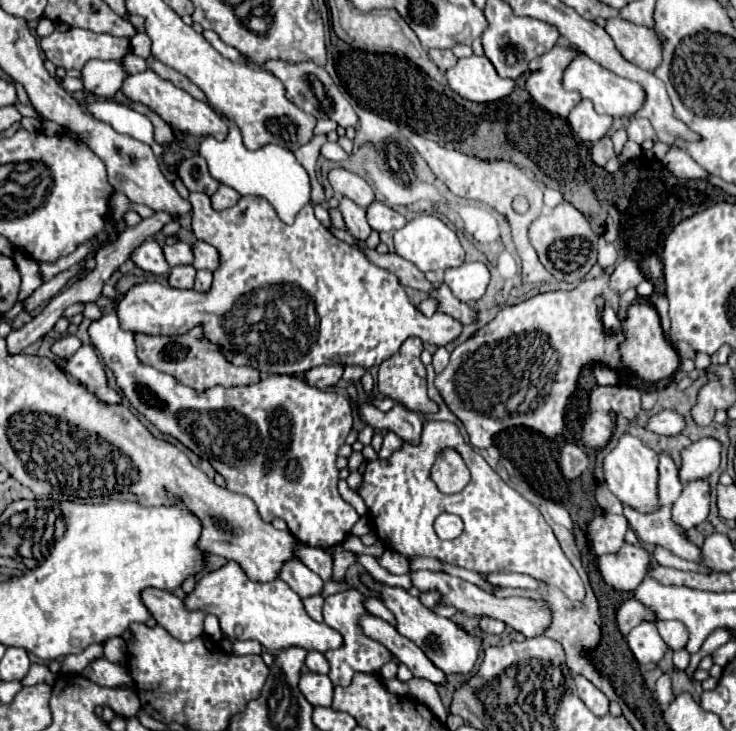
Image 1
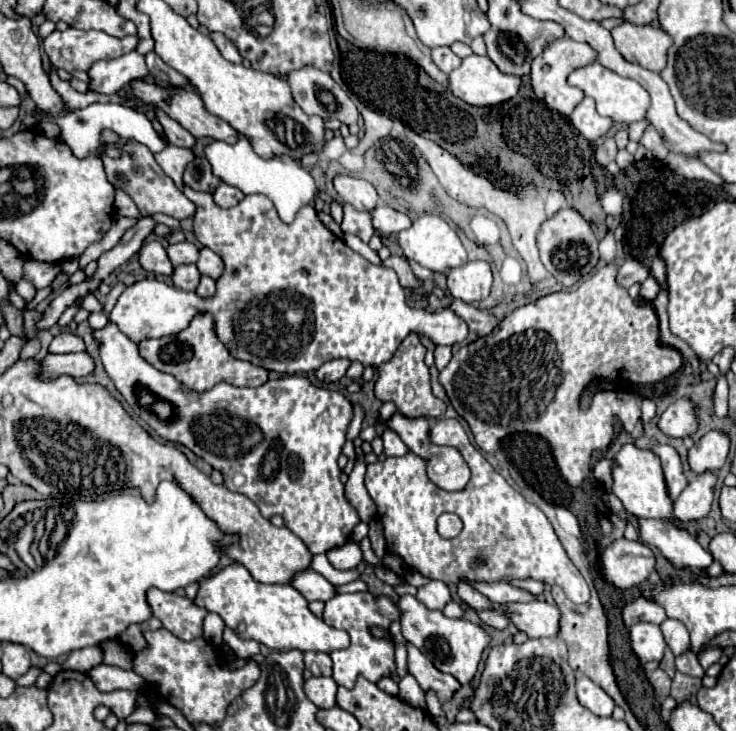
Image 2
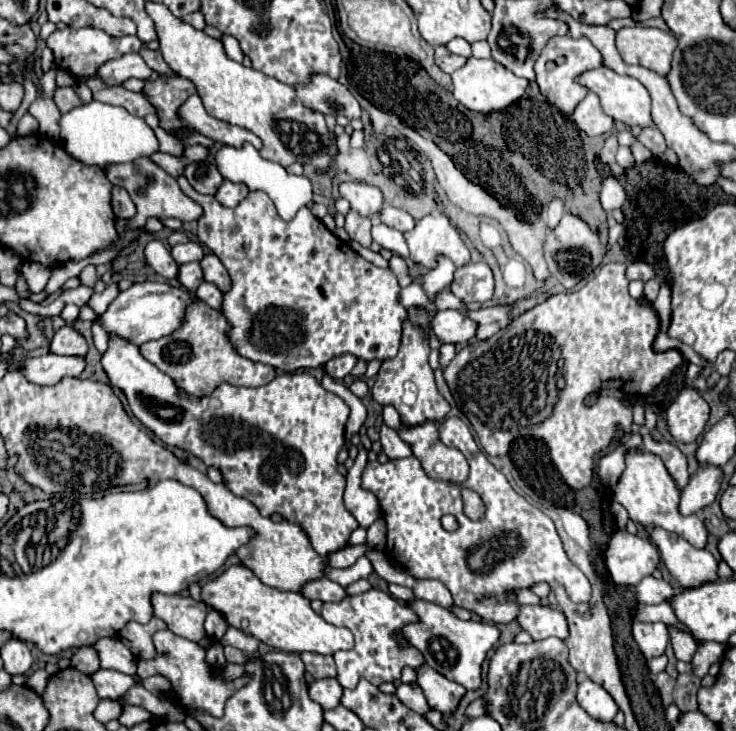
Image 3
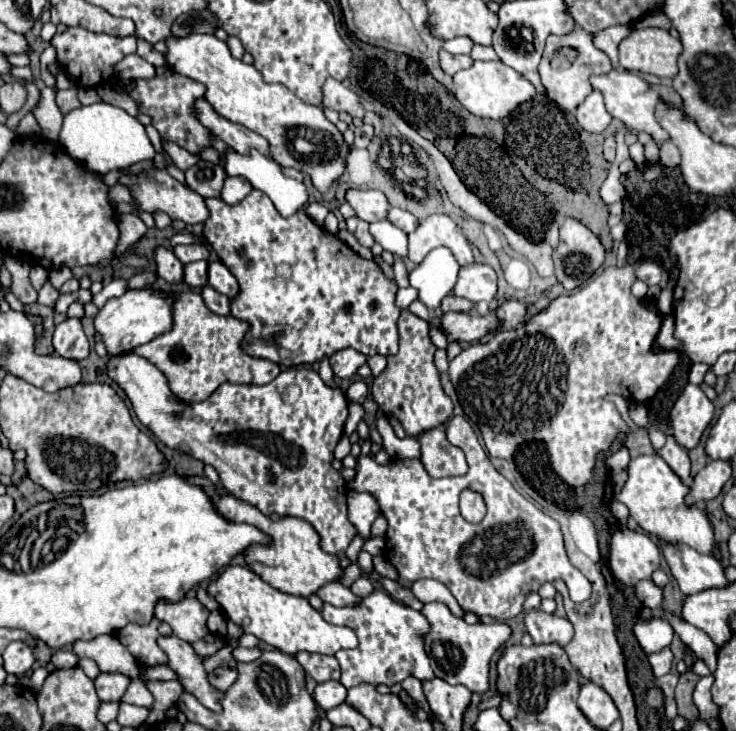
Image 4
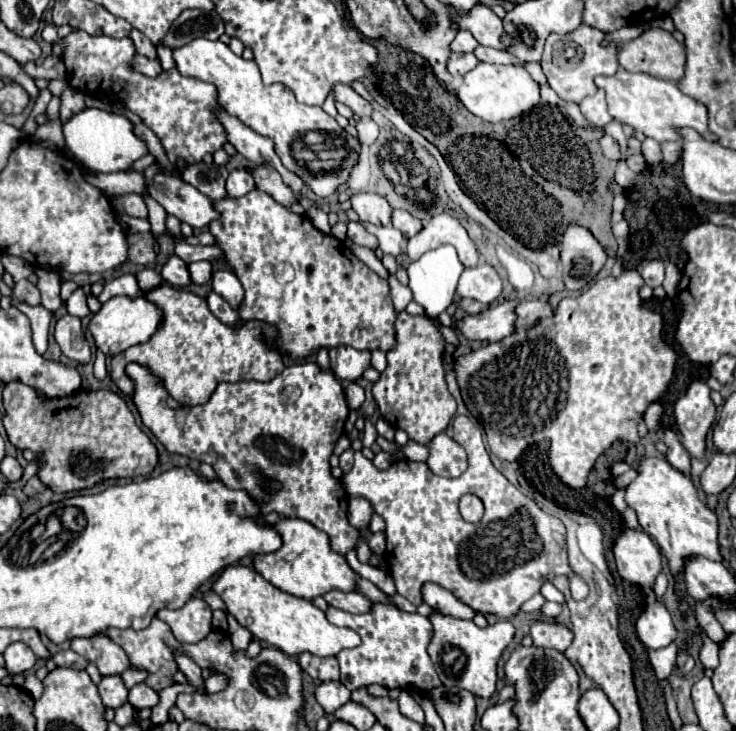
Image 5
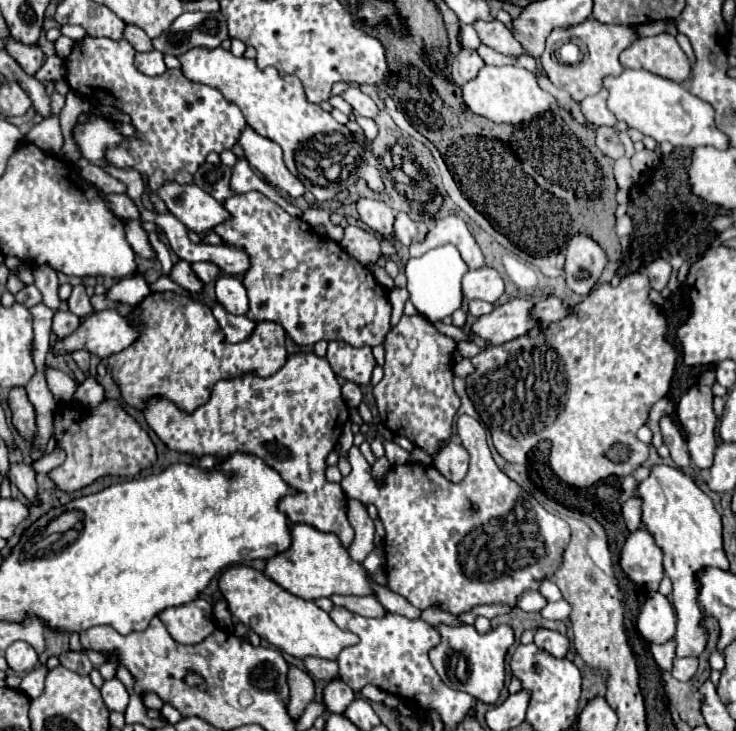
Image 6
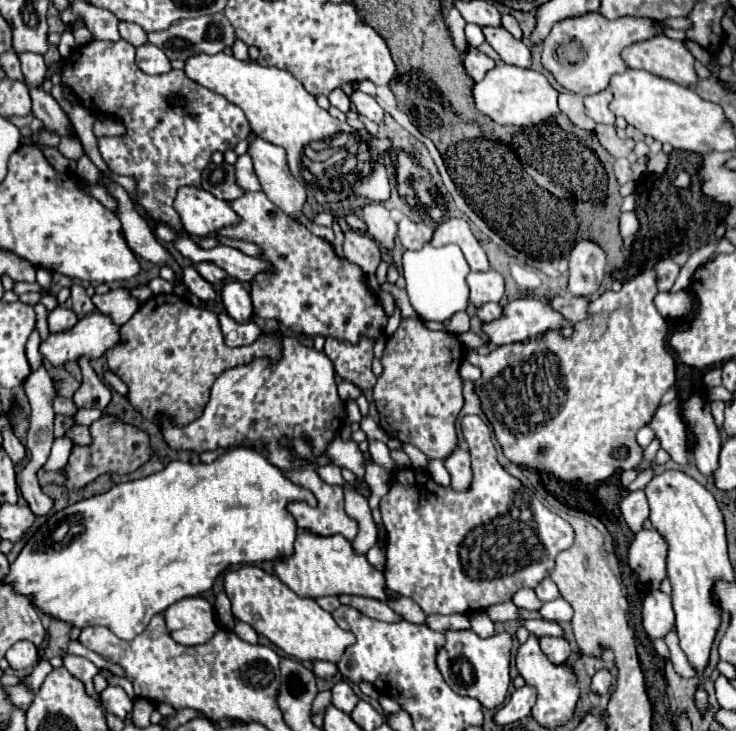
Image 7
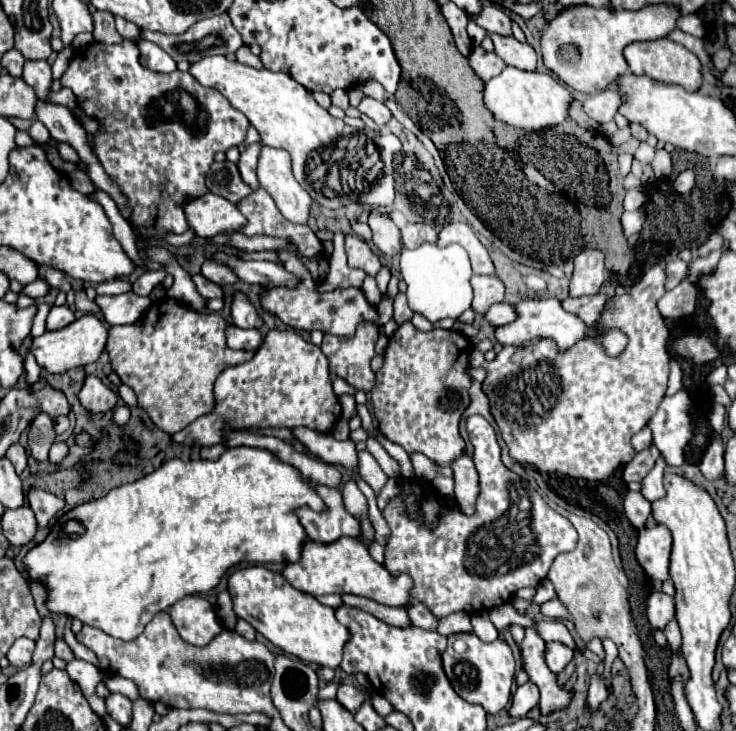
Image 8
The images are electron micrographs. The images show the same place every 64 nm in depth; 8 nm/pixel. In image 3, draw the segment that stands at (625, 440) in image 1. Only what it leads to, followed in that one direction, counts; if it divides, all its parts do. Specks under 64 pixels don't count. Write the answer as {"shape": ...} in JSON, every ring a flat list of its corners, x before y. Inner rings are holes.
{"shape":[[628,450,624,456,626,468,614,488,614,500,620,502,630,518,642,526,660,526,664,530,670,530,682,538,686,538,692,546,704,548,706,546,706,526,700,516,680,516,678,514,678,500,680,500,680,490,676,488,674,480,670,478,666,466,662,464,660,456,652,452,638,452,638,450]]}

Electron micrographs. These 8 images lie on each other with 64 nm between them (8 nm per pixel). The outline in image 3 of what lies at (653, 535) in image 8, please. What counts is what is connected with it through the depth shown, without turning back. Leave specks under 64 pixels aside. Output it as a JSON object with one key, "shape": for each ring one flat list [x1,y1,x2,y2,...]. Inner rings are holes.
{"shape":[[618,530,604,552,604,562,610,578,620,586,636,586,642,578,650,576,658,562,658,548,640,536,632,536,626,530]]}

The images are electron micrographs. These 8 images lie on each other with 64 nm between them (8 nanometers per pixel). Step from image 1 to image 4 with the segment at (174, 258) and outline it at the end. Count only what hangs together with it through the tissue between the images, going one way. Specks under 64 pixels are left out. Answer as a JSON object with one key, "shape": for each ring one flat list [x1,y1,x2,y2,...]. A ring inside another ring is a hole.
{"shape":[[188,244,188,246,176,246,174,248,174,256,182,262,182,264,190,264,196,260,208,260,208,248,202,244]]}

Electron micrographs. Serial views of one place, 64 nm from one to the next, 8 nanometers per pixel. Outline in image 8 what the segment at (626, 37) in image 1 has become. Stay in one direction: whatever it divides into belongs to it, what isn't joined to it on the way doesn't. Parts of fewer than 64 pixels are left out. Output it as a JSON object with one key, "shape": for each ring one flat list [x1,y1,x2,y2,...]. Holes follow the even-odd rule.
{"shape":[[658,38,658,40,650,40,650,42,632,42,624,48,624,58,634,74,646,74,646,76,666,82,666,84,680,84,690,92,698,90,702,84,700,60,690,50,686,50,682,44,672,42,668,38]]}

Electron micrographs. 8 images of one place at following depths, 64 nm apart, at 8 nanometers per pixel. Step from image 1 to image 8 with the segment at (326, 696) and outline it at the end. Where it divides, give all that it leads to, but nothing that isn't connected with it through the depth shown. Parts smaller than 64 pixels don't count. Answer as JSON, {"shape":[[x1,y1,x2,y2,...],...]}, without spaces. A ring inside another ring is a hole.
{"shape":[[340,684,336,700,348,710,348,712,356,712,360,708,360,704,366,700,364,692,360,692,358,688,350,686,350,684]]}

